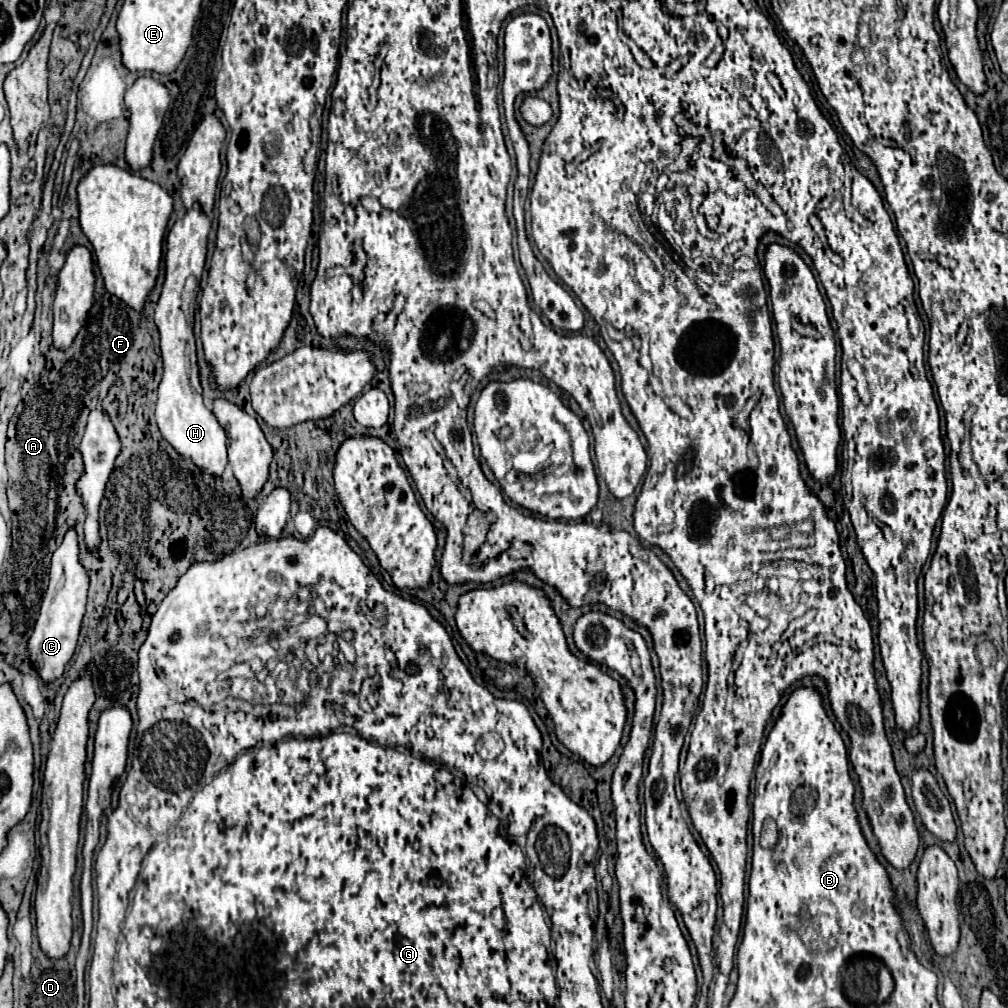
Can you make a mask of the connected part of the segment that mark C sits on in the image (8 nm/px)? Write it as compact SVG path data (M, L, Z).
M68 530L64 536L64 542L58 546L58 550L52 556L50 584L48 584L46 596L42 600L42 608L40 608L40 616L36 620L34 632L28 640L30 662L38 670L38 676L44 684L50 684L56 678L60 678L66 664L70 662L70 658L74 654L76 640L80 634L80 622L84 616L86 594L88 594L88 576L78 560L76 532Z

